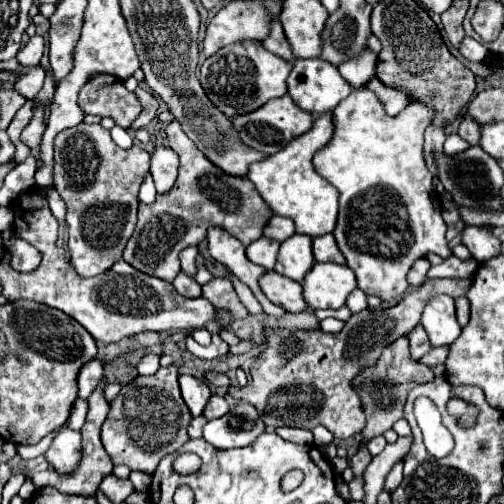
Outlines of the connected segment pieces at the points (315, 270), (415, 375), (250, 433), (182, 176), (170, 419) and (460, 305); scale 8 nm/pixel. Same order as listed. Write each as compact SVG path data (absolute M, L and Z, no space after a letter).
M314 264L302 280L302 296L312 310L340 308L356 288L356 276L348 266Z
M402 336L398 340L394 340L392 344L388 344L384 350L382 350L382 356L378 358L378 362L374 366L366 366L354 380L352 380L352 386L354 390L358 392L360 400L362 400L362 406L364 406L364 414L366 414L366 426L362 430L362 442L360 442L360 448L358 452L350 458L350 468L354 472L354 480L348 484L350 490L352 490L352 498L354 500L362 500L364 498L364 490L362 490L362 472L364 472L364 466L368 466L370 462L370 454L368 454L368 448L366 444L386 432L388 428L394 426L394 422L398 422L400 418L404 418L404 404L406 404L406 396L408 392L422 384L422 382L430 382L434 378L434 372L430 366L426 364L420 364L418 360L414 360L410 356L410 340L408 336Z
M238 402L226 416L210 420L204 426L204 440L216 450L228 450L252 444L264 432L256 408L248 402Z
M178 120L168 124L166 134L168 146L180 158L178 178L168 192L156 196L154 204L140 202L138 224L126 244L124 260L144 274L156 276L164 282L174 282L178 276L178 254L188 246L198 246L206 238L210 226L224 228L244 246L248 246L262 236L264 222L268 222L272 210L268 210L248 178L226 174L214 166L184 134Z
M174 364L162 366L162 368L158 368L156 374L138 376L134 382L122 386L120 394L110 402L108 418L102 424L102 444L114 464L126 464L130 470L140 470L140 472L152 474L164 454L176 452L184 442L188 442L186 428L188 428L190 420L192 420L192 416L188 414L188 408L184 406L184 400L180 396L176 366Z
M456 298L456 312L458 312L458 322L460 326L464 328L468 324L468 318L470 318L470 302L468 298Z

